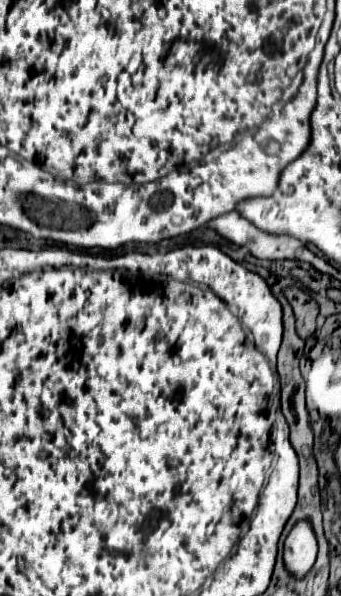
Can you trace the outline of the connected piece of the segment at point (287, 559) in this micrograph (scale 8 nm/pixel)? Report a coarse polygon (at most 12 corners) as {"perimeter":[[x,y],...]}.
{"perimeter":[[308,518],[284,540],[284,564],[304,576],[316,560],[316,536]]}

